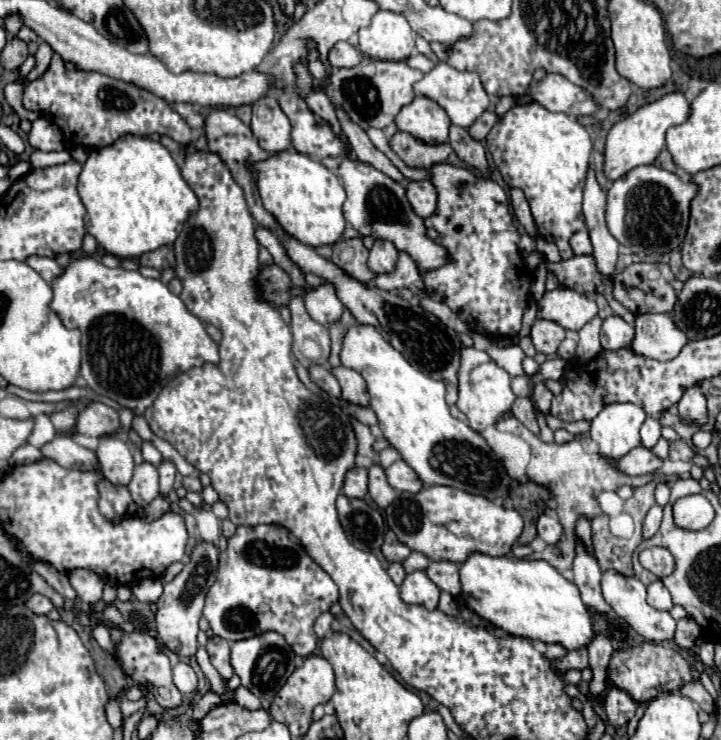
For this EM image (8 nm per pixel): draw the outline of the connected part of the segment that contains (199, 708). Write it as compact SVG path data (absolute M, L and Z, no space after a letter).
M208 691L208 693L206 693L206 695L202 695L202 697L200 697L200 701L194 705L194 719L196 719L196 721L200 721L208 711L216 709L220 703L222 703L222 699L220 699L214 691Z

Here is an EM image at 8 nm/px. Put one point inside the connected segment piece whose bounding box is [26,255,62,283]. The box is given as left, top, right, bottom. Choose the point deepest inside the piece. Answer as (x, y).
(47, 268)

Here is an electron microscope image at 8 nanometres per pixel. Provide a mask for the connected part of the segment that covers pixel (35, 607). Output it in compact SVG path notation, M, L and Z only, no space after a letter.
M32 595L30 601L26 603L26 607L32 609L36 615L46 615L50 609L54 609L54 605L50 603L50 599L44 597L44 595Z

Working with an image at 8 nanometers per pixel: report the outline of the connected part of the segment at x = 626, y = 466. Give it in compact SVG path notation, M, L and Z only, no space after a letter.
M636 447L628 455L624 455L624 459L616 461L618 469L628 473L628 475L650 475L650 473L656 473L662 467L662 463L664 463L664 459L656 457L646 447Z

